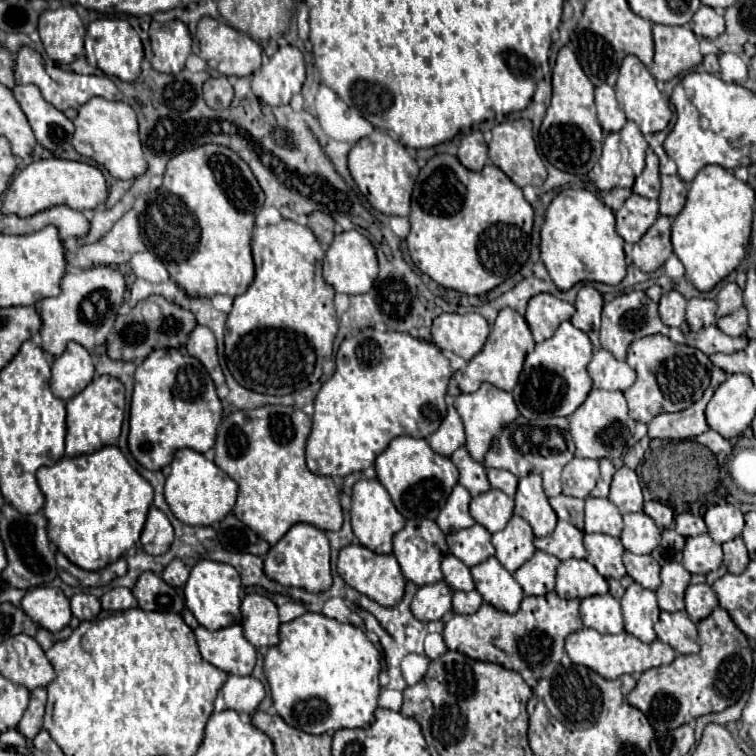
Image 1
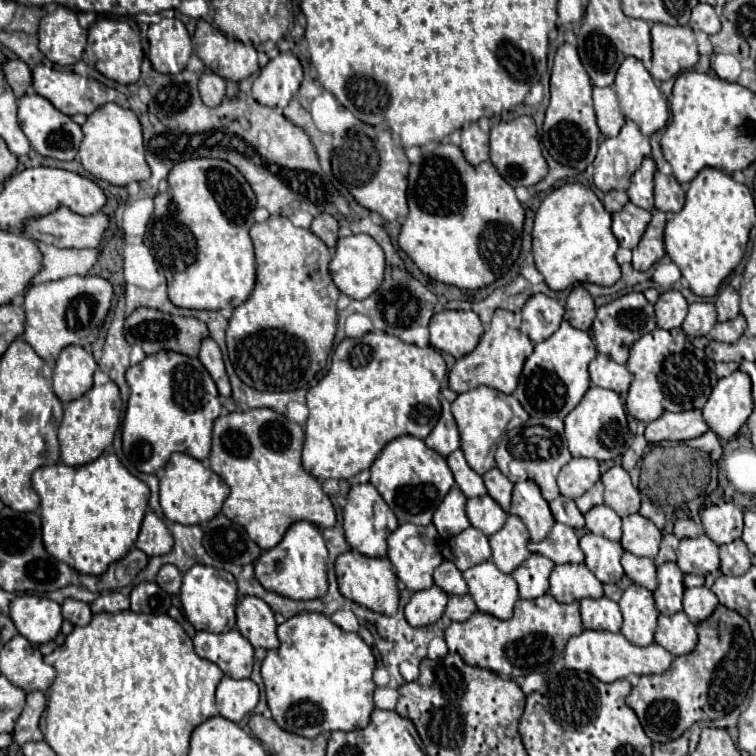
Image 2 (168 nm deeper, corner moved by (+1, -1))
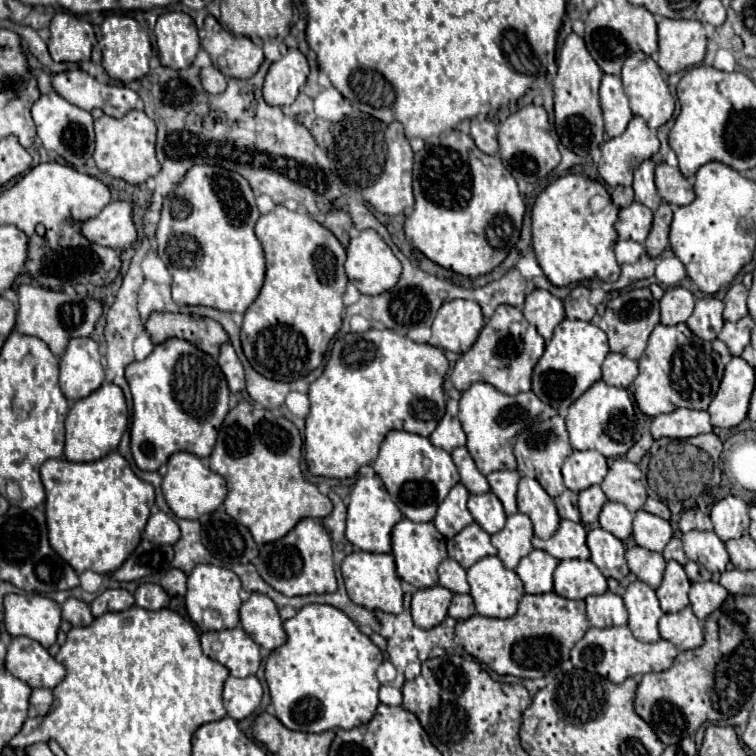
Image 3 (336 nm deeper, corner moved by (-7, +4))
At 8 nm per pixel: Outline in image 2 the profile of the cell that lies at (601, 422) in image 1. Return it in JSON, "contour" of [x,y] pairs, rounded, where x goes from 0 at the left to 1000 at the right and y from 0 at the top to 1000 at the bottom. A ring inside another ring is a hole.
{"contour":[[[780,512],[770,530],[749,549],[749,581],[757,604],[783,604],[791,610],[812,610],[825,599],[831,581],[831,557],[823,528],[815,517]]]}

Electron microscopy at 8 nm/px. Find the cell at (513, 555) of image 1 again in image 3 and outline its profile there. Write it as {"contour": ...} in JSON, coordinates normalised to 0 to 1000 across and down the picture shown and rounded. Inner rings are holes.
{"contour":[[[690,677],[672,683],[669,696],[661,704],[651,706],[651,720],[659,725],[659,738],[667,743],[669,751],[680,754],[685,743],[706,728],[701,717],[704,709],[706,709],[704,688]]]}

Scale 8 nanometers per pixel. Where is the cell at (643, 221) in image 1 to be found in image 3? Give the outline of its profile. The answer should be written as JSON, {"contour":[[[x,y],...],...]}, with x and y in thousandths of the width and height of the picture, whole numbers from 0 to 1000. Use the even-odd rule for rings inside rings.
{"contour":[[[836,267],[828,275],[820,275],[815,304],[820,310],[820,317],[839,317],[852,320],[857,307],[862,302],[862,278],[854,275],[847,267]]]}

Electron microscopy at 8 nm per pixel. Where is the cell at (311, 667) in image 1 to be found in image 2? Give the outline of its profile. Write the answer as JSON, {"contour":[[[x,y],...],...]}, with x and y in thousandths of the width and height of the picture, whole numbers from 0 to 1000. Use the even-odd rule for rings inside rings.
{"contour":[[[394,811],[368,827],[370,856],[354,861],[347,874],[347,901],[352,911],[352,927],[360,940],[360,951],[384,970],[399,975],[421,975],[439,967],[468,967],[489,956],[489,943],[495,938],[492,917],[497,911],[492,890],[497,872],[492,858],[481,851],[474,837],[458,837],[426,811]]]}

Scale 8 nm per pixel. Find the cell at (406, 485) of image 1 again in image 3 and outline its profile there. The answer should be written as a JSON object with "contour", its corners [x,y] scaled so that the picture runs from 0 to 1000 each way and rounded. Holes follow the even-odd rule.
{"contour":[[[519,569],[508,579],[503,601],[495,608],[492,619],[505,632],[529,677],[540,688],[550,690],[571,690],[577,683],[577,672],[582,669],[587,656],[601,640],[608,638],[608,627],[598,611],[598,603],[590,595],[571,590],[571,585],[561,577],[529,569]]]}

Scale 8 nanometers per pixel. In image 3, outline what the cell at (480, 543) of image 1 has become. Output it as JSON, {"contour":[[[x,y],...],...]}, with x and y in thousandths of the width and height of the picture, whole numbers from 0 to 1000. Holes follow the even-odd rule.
{"contour":[[[627,690],[619,698],[614,698],[611,704],[606,704],[598,714],[593,714],[593,733],[611,751],[619,754],[635,738],[653,735],[656,725],[648,717],[648,706]]]}

